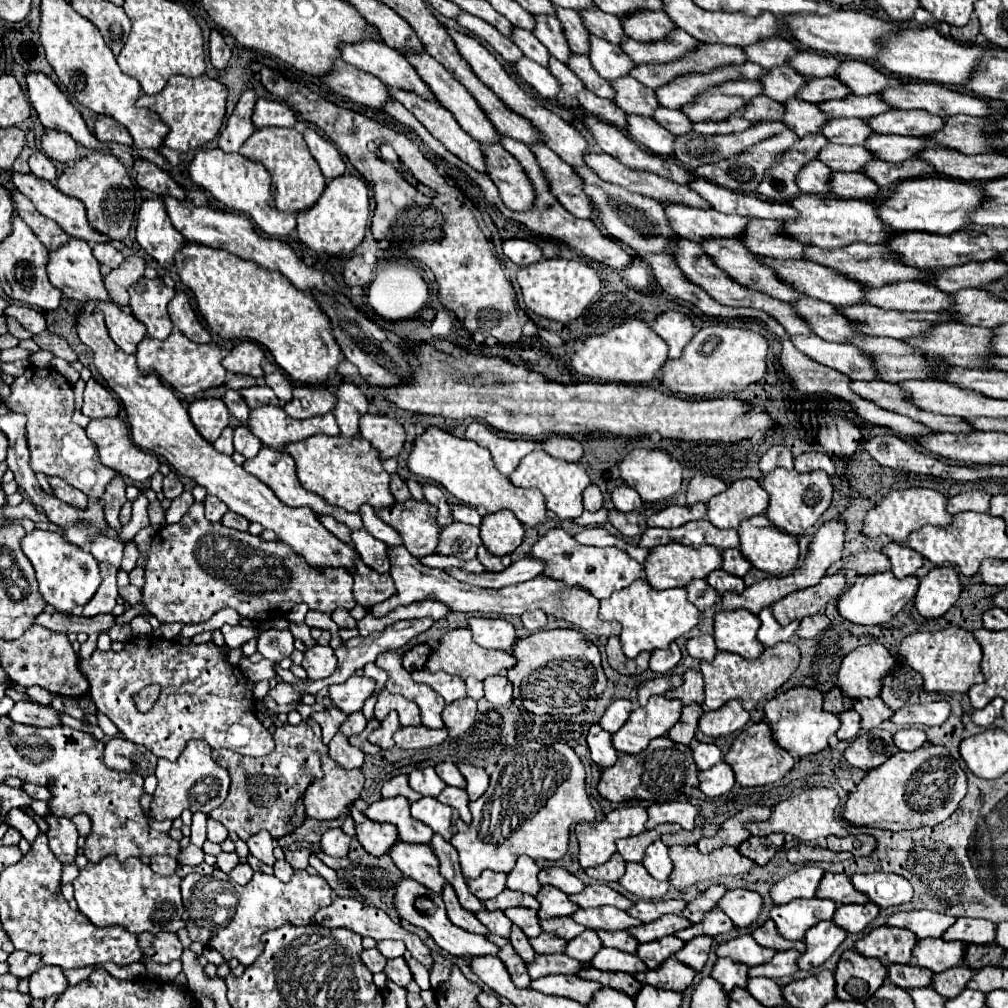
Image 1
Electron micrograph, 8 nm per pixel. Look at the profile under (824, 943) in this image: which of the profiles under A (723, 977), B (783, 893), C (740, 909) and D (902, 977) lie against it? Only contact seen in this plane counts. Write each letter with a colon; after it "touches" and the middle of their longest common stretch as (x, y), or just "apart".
A: apart
B: apart
C: apart
D: apart

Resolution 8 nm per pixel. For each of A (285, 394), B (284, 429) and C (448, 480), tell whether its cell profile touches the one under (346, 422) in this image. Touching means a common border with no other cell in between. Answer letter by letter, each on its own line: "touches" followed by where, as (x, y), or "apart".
A: apart
B: touches (336, 422)
C: apart

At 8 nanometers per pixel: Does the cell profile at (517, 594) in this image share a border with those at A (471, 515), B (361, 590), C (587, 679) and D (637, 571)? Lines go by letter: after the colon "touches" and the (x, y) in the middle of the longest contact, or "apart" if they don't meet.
A: apart
B: touches (390, 596)
C: touches (578, 629)
D: touches (579, 588)

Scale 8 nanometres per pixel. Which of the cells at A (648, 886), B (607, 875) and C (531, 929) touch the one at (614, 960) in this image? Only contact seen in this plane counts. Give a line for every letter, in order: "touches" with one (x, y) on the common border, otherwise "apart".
A: apart
B: apart
C: apart

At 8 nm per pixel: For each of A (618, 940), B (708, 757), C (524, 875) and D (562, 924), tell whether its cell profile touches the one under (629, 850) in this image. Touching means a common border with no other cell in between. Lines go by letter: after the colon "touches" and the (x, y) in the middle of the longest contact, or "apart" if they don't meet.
A: apart
B: apart
C: apart
D: apart

